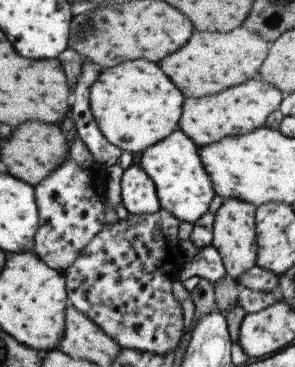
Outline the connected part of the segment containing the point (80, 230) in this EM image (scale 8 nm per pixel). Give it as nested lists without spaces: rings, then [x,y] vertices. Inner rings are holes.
[[[79,138],[71,140],[67,160],[47,174],[43,181],[33,187],[39,226],[32,240],[33,253],[59,273],[71,266],[71,260],[81,252],[83,246],[103,228],[103,166],[95,163],[93,156]],[[103,173],[103,176],[101,174]]]

